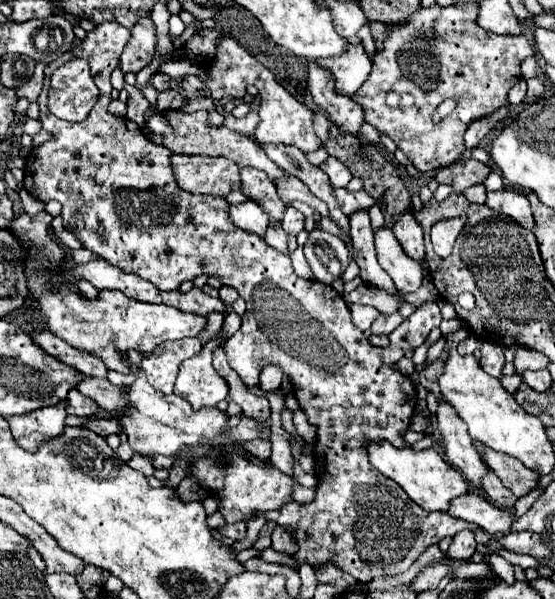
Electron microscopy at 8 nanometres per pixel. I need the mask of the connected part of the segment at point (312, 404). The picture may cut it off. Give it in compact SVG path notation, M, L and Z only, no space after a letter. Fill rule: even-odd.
M103 21L95 25L93 31L87 33L83 45L71 49L61 59L49 63L45 67L45 83L39 95L41 105L41 123L43 129L55 135L53 141L35 147L25 161L25 189L37 197L39 201L57 199L63 205L63 223L71 229L83 243L85 249L97 253L105 261L113 263L125 273L137 273L141 279L151 281L159 289L179 289L183 281L193 281L199 275L219 277L223 285L233 287L239 297L247 301L247 313L239 331L229 337L221 347L227 355L227 361L233 369L263 369L265 365L279 365L287 371L293 381L293 393L301 409L307 415L307 421L317 425L317 451L315 451L315 477L317 477L317 495L313 503L301 505L295 501L283 505L281 509L265 513L267 521L275 521L277 525L289 529L295 537L297 551L291 555L297 565L309 563L313 569L319 565L335 565L337 569L349 573L361 583L371 581L373 577L387 577L403 573L429 545L439 543L443 537L453 537L463 529L473 529L477 543L485 545L491 535L485 535L481 527L473 523L465 523L461 519L453 519L447 513L425 511L413 503L397 483L377 475L371 469L367 459L367 441L387 439L389 443L403 447L405 441L401 433L409 427L411 417L417 407L417 393L409 377L401 375L395 369L395 363L405 357L407 351L423 345L431 333L431 329L439 327L441 311L435 301L427 301L415 309L413 315L401 323L393 335L389 347L371 347L361 329L351 323L349 307L343 297L329 285L301 279L293 273L291 259L281 255L273 247L269 247L257 235L249 235L233 225L229 219L229 203L223 197L215 195L197 195L185 191L177 185L169 151L163 145L151 143L137 123L127 117L117 117L107 111L111 99L111 71L119 65L121 51L129 41L131 31L121 27L117 21ZM69 57L81 57L89 63L95 85L99 87L99 101L91 109L89 117L81 123L69 123L57 119L47 109L47 91L49 91L49 73L53 73L59 65L69 61ZM131 189L131 195L123 193Z

